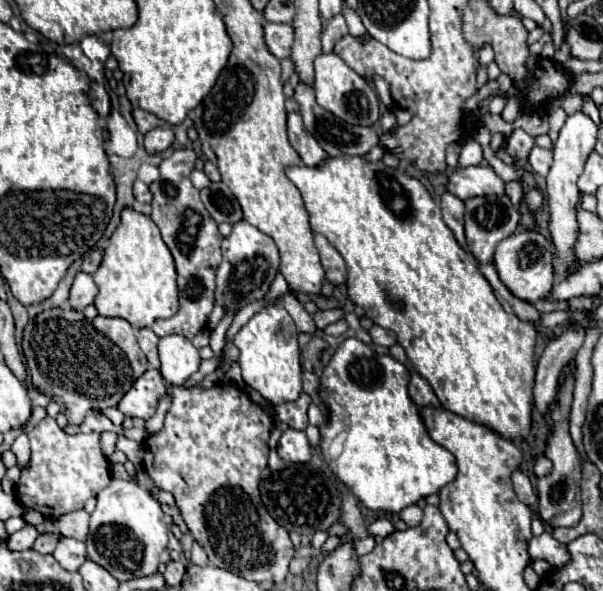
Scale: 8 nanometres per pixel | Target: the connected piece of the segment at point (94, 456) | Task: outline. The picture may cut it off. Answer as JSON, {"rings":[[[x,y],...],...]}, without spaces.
{"rings":[[[46,416],[28,432],[28,438],[32,454],[16,486],[16,498],[22,506],[38,510],[44,518],[56,520],[68,512],[82,510],[88,498],[94,498],[110,484],[110,468],[100,446],[100,432],[68,436],[54,418]]]}

